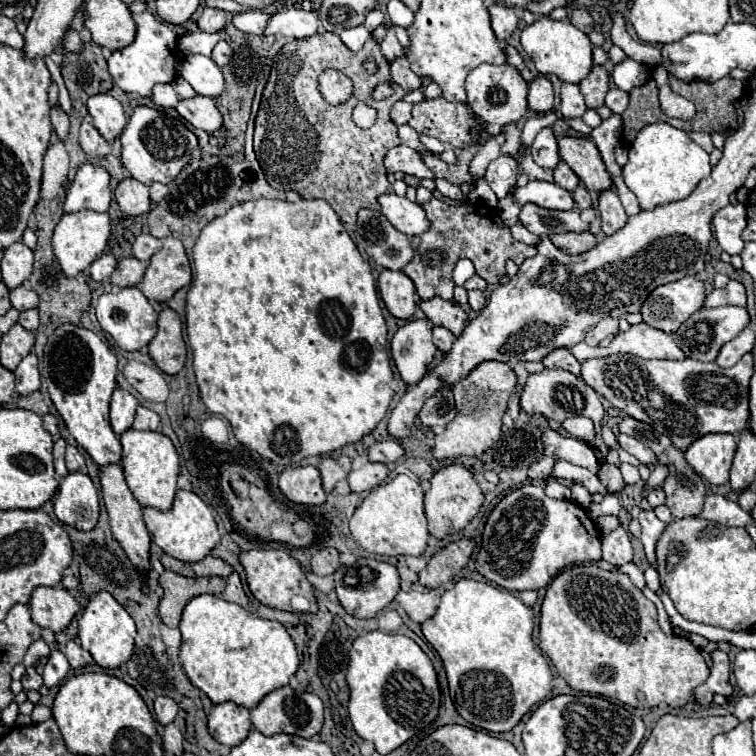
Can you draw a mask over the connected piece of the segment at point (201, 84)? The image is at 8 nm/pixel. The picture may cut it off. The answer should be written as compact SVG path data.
M188 54L180 76L202 96L218 98L224 90L224 76L212 58L202 54Z

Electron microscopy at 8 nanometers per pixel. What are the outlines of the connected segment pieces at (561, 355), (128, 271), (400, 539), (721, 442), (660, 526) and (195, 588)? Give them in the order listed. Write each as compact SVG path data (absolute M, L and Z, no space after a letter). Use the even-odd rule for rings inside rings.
M556 348L552 350L544 360L542 364L546 368L556 368L556 370L568 370L572 372L574 376L580 376L580 362L572 356L572 352L568 348Z
M122 258L118 260L118 266L114 270L114 274L110 276L110 282L120 286L120 288L126 288L126 286L134 286L142 280L144 272L146 272L146 262L140 262L138 258Z
M398 474L394 480L370 490L350 518L350 532L366 552L382 556L422 556L430 534L424 516L424 492L420 484L406 474Z
M706 434L688 446L686 460L710 484L726 484L734 452L736 438L732 434Z
M648 510L648 512L640 512L638 516L640 524L642 524L642 544L644 544L644 552L646 552L646 558L648 558L648 564L652 568L656 568L656 554L654 554L654 548L656 548L656 542L660 538L660 534L664 532L664 528L668 526L666 522L658 520L654 510Z
M166 570L166 572L160 574L160 586L164 588L164 596L162 596L160 606L158 606L160 618L162 618L162 622L166 626L176 628L178 622L180 622L184 606L194 596L200 596L200 594L218 596L224 590L226 582L222 578L218 578L218 576L186 578L186 576L180 576L176 572Z

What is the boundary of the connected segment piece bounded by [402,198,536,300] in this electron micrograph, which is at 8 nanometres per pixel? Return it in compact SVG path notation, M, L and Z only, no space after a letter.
M432 198L426 204L422 204L422 208L426 210L432 228L420 236L412 236L410 244L414 248L414 258L402 268L402 272L414 282L416 292L422 300L430 300L434 296L452 300L454 294L452 270L460 258L472 260L476 274L484 278L488 284L498 284L500 276L504 274L506 260L514 260L520 266L526 258L532 258L536 254L534 246L526 246L514 240L510 228L504 226L500 218L490 214L490 210L484 206L472 202L452 206L438 198Z

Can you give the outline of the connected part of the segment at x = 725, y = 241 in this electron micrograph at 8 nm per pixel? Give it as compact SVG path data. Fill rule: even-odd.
M742 202L728 204L722 210L718 210L712 218L714 232L718 238L718 244L728 254L740 254L744 248L744 240L740 238L742 230L746 228L746 208Z

